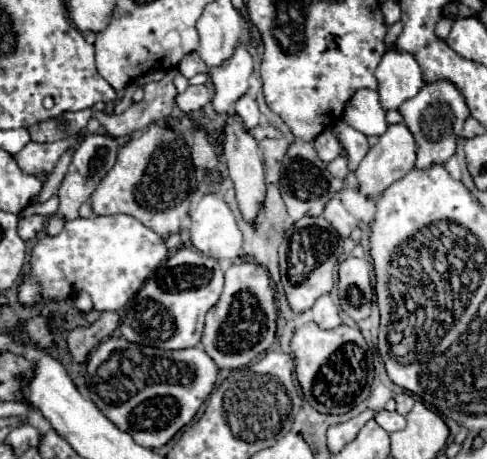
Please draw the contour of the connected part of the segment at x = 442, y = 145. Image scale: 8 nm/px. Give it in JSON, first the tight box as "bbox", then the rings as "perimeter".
{"bbox":[399,81,469,169],"perimeter":[[[435,81],[425,85],[413,99],[407,99],[407,103],[399,107],[399,113],[417,143],[415,169],[427,169],[433,165],[443,165],[451,155],[455,155],[455,141],[463,131],[465,119],[469,117],[469,107],[455,85],[449,81]]]}

